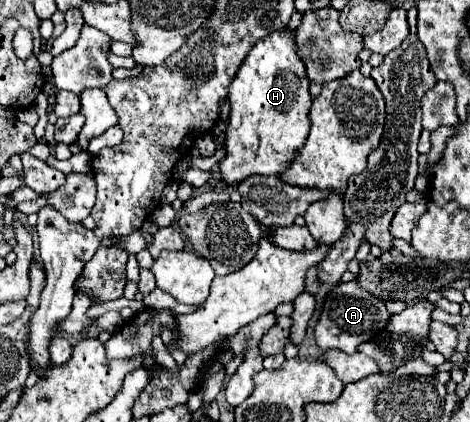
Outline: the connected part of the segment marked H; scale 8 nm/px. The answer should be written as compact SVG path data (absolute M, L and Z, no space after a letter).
M279 29L265 39L259 39L255 47L249 51L245 61L241 63L233 83L229 85L229 125L227 125L227 137L225 137L225 149L227 157L221 161L221 173L223 179L233 185L237 181L243 181L249 175L277 175L283 169L287 169L287 163L293 161L295 151L303 147L303 141L309 133L309 107L311 107L311 93L309 93L309 77L303 67L303 59L297 53L295 47L295 31L291 29Z

